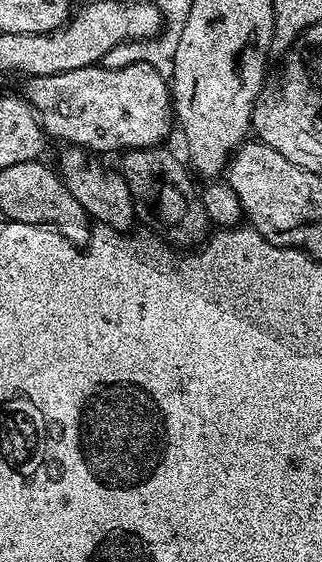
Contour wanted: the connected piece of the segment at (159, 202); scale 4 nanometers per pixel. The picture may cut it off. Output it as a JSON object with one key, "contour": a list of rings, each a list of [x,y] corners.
{"contour":[[[164,145],[148,146],[142,150],[127,150],[120,155],[119,173],[129,185],[136,221],[142,222],[145,225],[142,227],[156,232],[174,247],[200,247],[211,233],[208,214],[201,203],[198,187],[193,187],[194,175],[182,159],[181,163],[165,149]]]}

